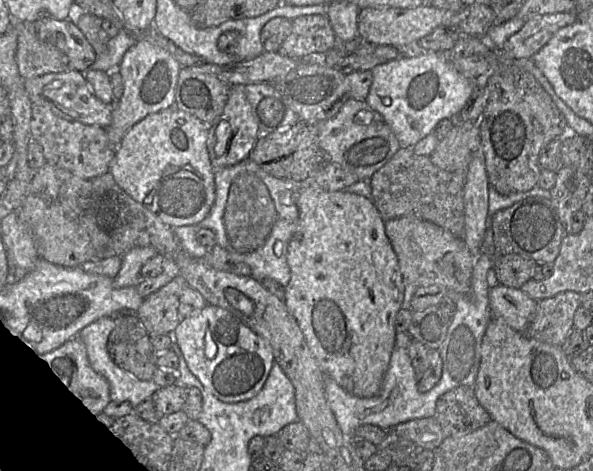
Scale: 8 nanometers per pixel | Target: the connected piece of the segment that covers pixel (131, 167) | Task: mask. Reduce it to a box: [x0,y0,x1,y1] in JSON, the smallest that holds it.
[109,106,215,228]

